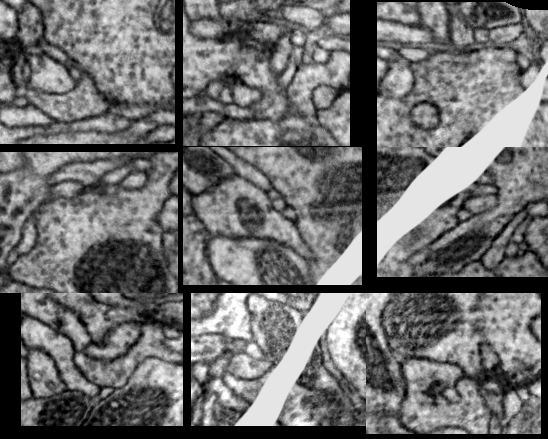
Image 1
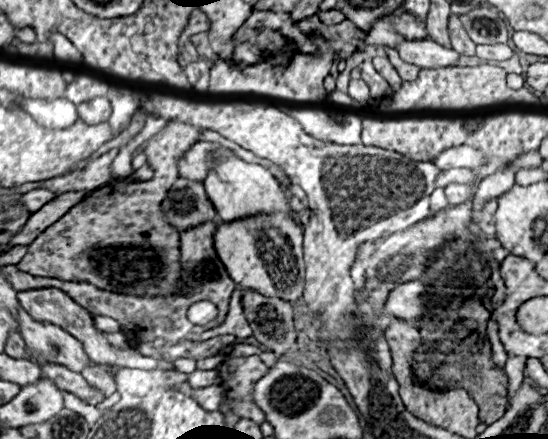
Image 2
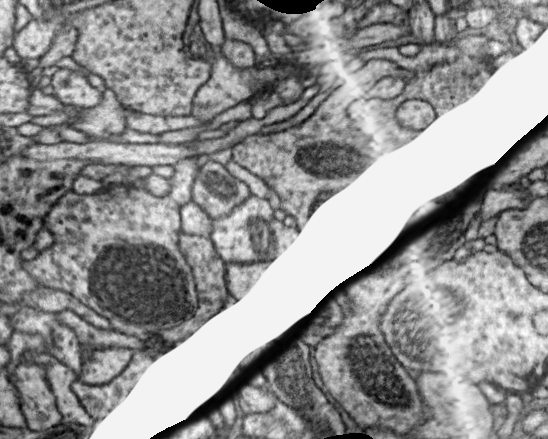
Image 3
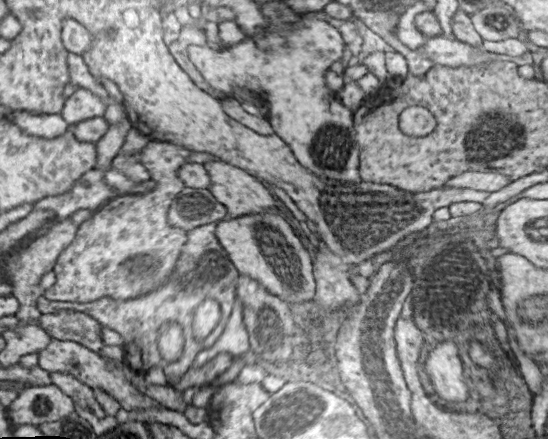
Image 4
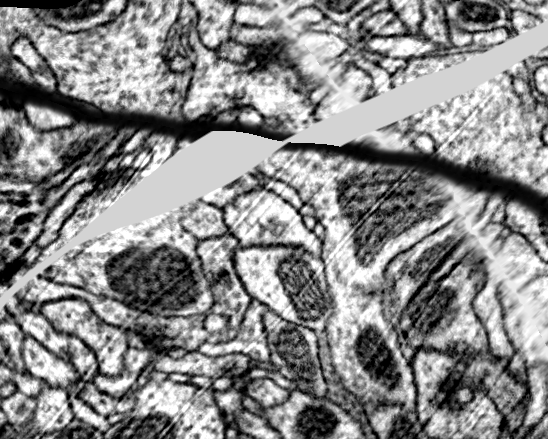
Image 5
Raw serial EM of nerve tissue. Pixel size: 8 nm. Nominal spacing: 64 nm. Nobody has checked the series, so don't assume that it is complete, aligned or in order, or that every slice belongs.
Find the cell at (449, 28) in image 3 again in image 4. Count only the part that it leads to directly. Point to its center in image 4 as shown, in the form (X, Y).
(447, 4)

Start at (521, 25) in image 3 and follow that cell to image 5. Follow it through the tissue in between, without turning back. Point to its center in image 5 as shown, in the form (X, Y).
(547, 78)

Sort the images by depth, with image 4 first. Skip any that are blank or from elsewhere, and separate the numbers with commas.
4, 2, 5, 1, 3

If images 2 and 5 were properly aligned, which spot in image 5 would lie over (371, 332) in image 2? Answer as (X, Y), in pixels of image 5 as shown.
(393, 357)

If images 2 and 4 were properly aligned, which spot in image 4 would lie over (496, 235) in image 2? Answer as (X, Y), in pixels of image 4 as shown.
(488, 237)

